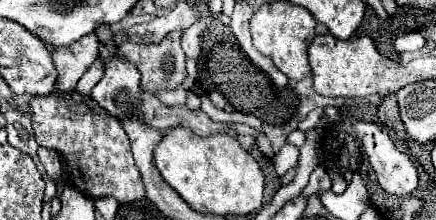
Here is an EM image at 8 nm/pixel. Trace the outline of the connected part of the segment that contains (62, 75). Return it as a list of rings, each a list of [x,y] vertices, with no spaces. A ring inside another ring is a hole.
[[[95,31],[85,35],[85,39],[75,41],[71,47],[55,47],[53,63],[59,71],[57,91],[73,91],[83,73],[99,55],[99,39]]]

